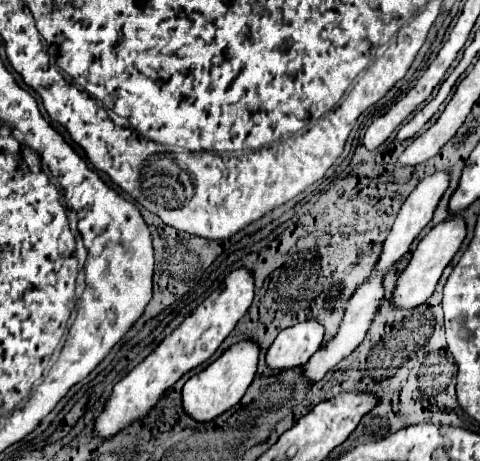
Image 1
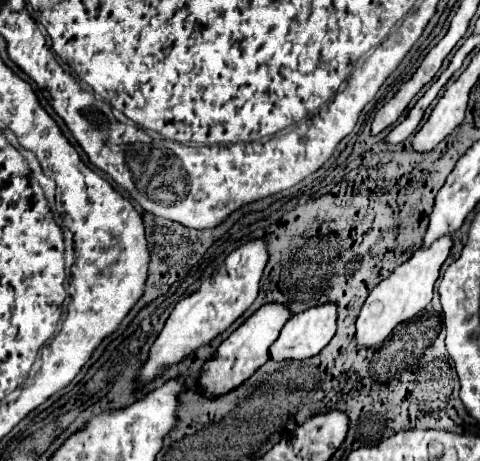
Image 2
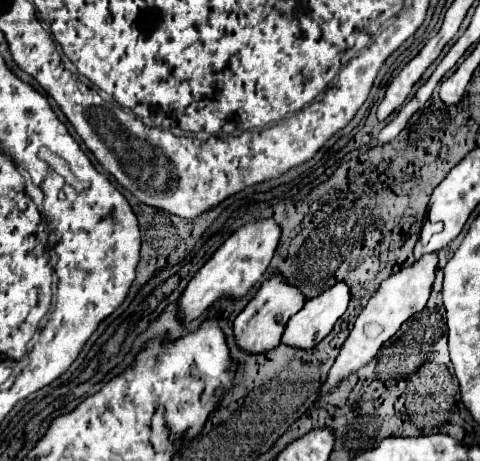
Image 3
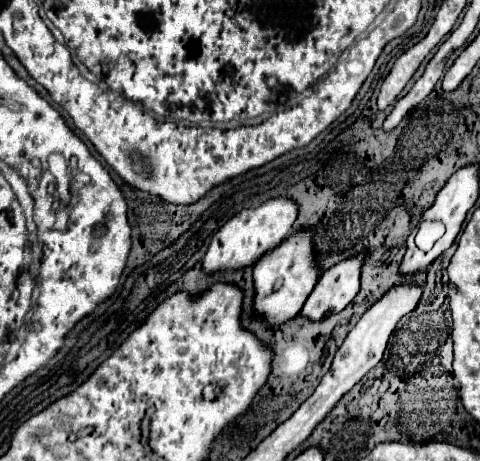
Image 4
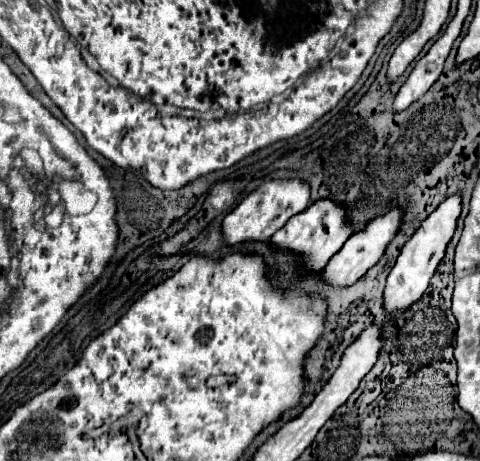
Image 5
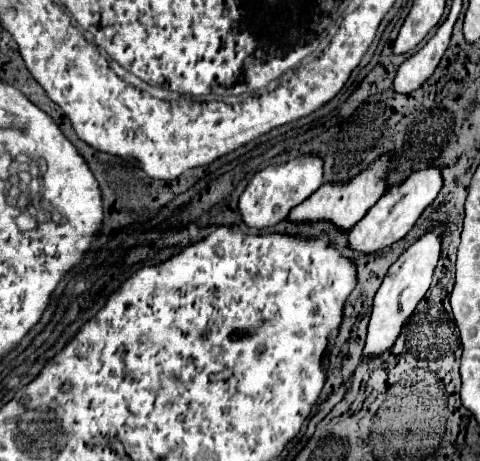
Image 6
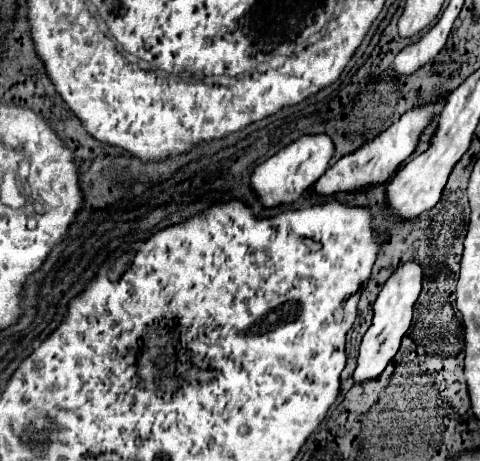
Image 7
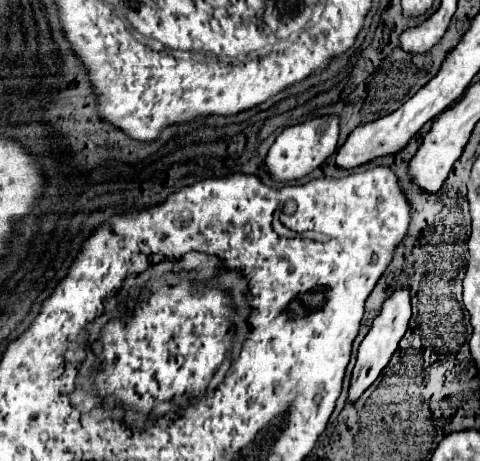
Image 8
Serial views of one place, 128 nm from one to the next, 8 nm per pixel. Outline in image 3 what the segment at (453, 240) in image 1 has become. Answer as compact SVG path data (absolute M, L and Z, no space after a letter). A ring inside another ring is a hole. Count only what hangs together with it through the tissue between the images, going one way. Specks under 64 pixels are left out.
M432 252L428 256L422 256L420 260L416 260L414 264L402 268L400 272L392 274L388 280L384 280L378 290L372 294L372 298L368 300L368 304L362 308L360 316L356 318L354 322L354 328L350 332L350 336L346 338L330 374L328 374L328 380L326 384L322 386L322 394L332 390L342 378L346 378L350 372L358 370L360 366L368 364L376 352L380 350L380 346L392 338L400 326L410 318L414 316L416 312L424 310L428 298L430 298L430 290L432 290L432 284L434 284L434 272L436 272L436 266L438 266L438 254Z

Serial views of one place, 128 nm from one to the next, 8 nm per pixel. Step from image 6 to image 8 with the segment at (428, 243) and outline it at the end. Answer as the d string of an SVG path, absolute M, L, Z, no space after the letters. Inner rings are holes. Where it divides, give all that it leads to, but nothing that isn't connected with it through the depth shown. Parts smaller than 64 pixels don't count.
M408 288L396 290L388 300L384 300L382 310L380 310L380 314L374 318L370 332L368 332L366 338L360 342L358 356L356 356L356 366L354 366L352 380L350 380L350 396L348 396L350 402L352 402L352 400L358 400L360 394L362 394L366 388L370 388L370 384L372 384L372 382L380 376L380 372L386 368L386 364L390 362L392 354L394 354L396 348L398 348L400 338L402 338L404 332L408 330L410 316L412 316L412 308L410 308L410 290L408 290Z

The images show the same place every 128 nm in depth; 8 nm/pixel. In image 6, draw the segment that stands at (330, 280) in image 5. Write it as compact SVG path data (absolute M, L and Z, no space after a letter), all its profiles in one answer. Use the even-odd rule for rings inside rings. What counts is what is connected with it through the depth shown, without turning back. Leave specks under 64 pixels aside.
M428 168L428 170L418 170L414 174L410 174L410 178L400 184L390 188L370 210L368 214L350 230L348 234L348 248L358 252L358 254L374 254L386 246L392 246L394 242L402 240L412 226L416 224L416 220L420 218L420 214L424 212L424 208L428 208L432 204L432 200L438 196L442 186L442 176L440 176L440 168Z

